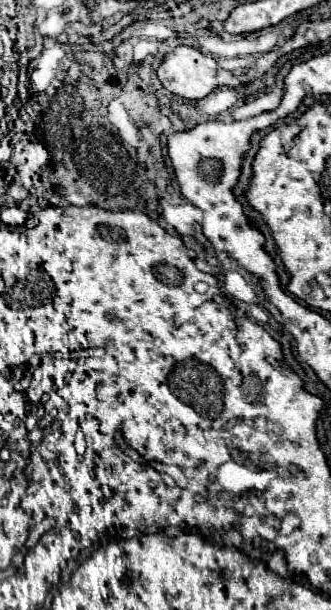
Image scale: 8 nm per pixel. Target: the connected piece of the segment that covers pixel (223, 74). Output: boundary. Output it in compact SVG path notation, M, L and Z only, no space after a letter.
M183 45L177 47L171 57L163 59L161 67L157 69L157 75L159 75L159 79L167 91L171 91L173 95L179 95L183 99L191 99L191 101L207 97L217 87L229 87L231 85L233 89L243 89L243 83L235 75L231 75L229 71L221 69L213 57L203 55L195 47L183 47Z

